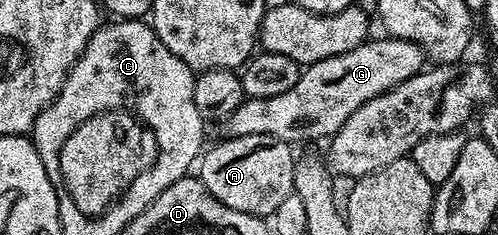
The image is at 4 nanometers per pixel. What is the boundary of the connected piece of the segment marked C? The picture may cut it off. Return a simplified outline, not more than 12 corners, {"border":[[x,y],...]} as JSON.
{"border":[[147,21],[97,26],[32,122],[41,158],[131,112],[155,161],[201,157],[194,71]]}

